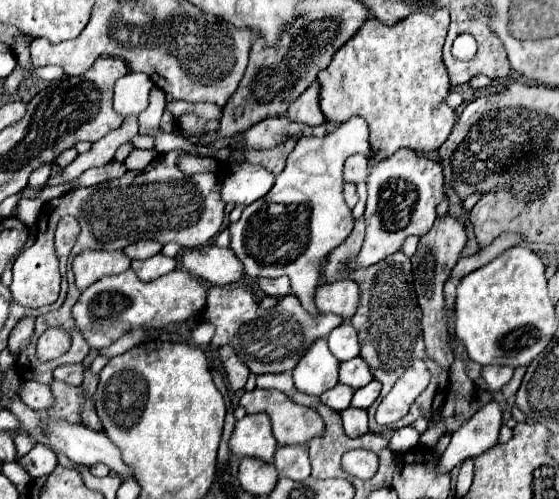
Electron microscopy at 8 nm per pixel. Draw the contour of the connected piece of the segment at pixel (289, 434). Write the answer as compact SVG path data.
M261 390L245 392L239 406L249 412L265 412L273 424L273 436L279 446L305 446L305 430L313 430L313 422L321 422L321 416L305 406L295 404L283 392Z

